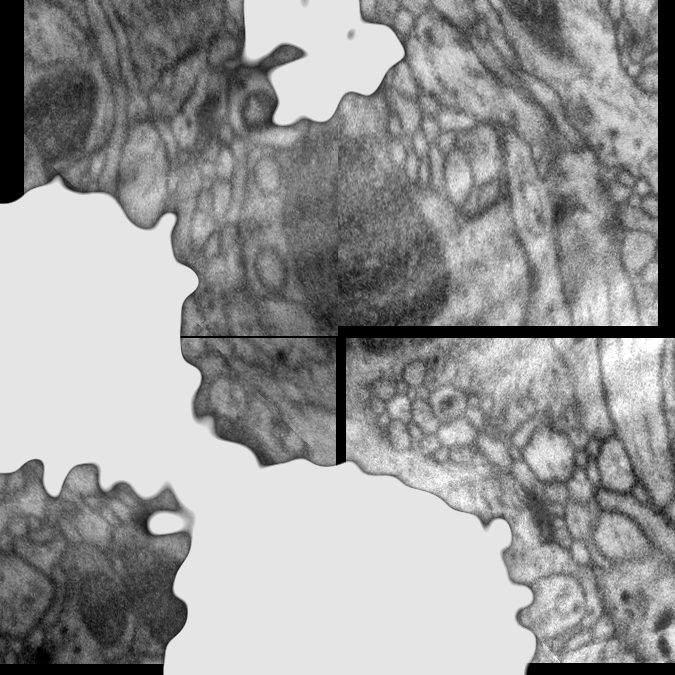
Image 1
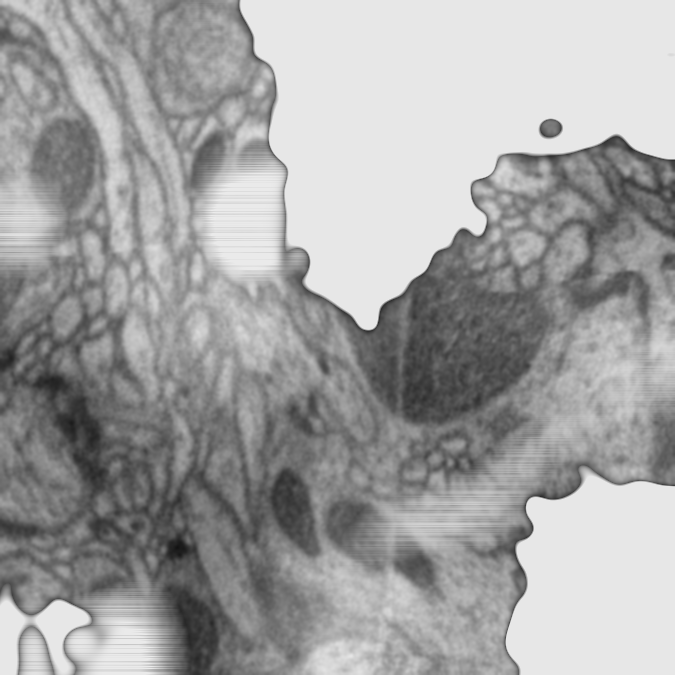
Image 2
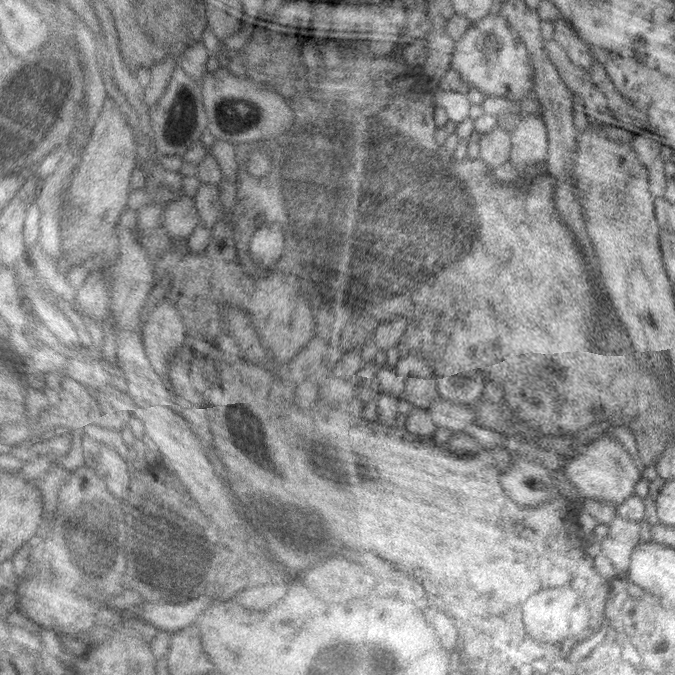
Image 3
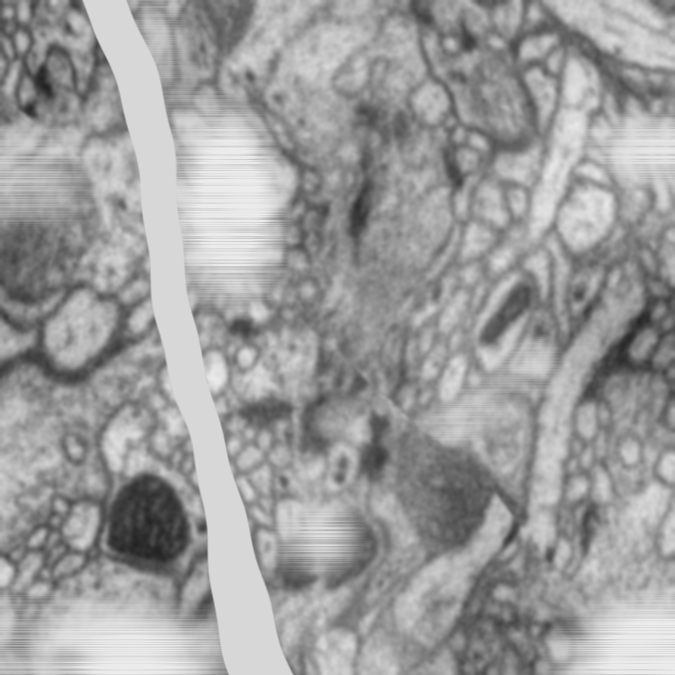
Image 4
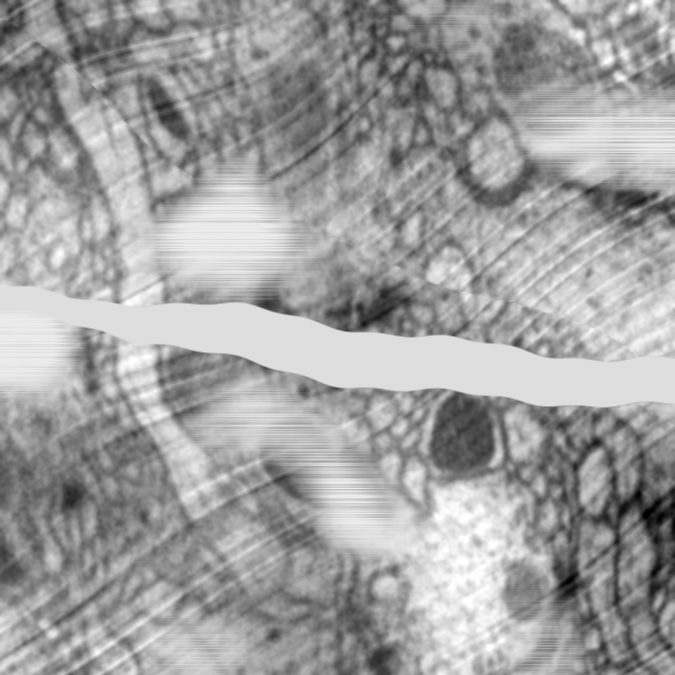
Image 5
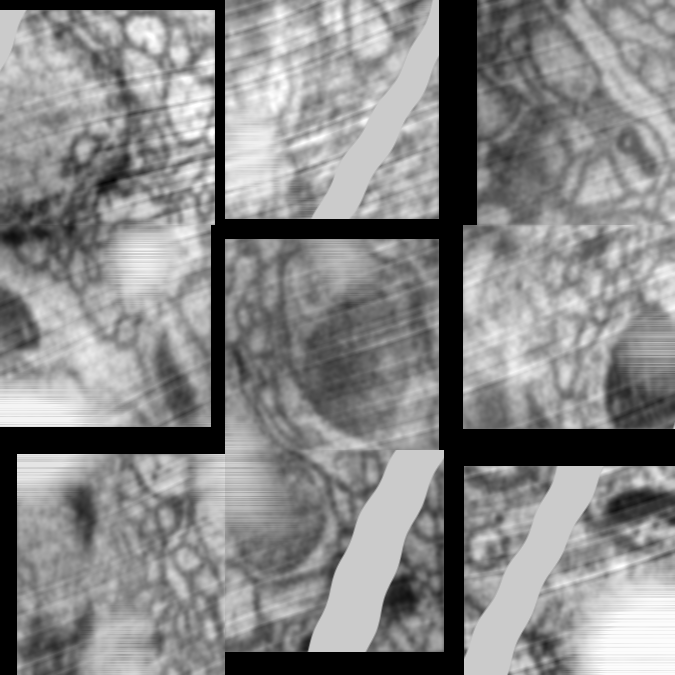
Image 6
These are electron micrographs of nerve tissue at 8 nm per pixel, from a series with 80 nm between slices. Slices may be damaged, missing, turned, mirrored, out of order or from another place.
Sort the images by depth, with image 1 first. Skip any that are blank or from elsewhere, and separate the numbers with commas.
1, 3, 2, 5, 4, 6

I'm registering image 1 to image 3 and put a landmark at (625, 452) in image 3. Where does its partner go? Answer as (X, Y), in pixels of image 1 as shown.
(557, 424)

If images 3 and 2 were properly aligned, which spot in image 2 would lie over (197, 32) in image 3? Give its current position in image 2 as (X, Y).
(242, 77)

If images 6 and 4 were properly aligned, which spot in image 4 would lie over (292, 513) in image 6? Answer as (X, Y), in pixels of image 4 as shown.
(21, 230)

